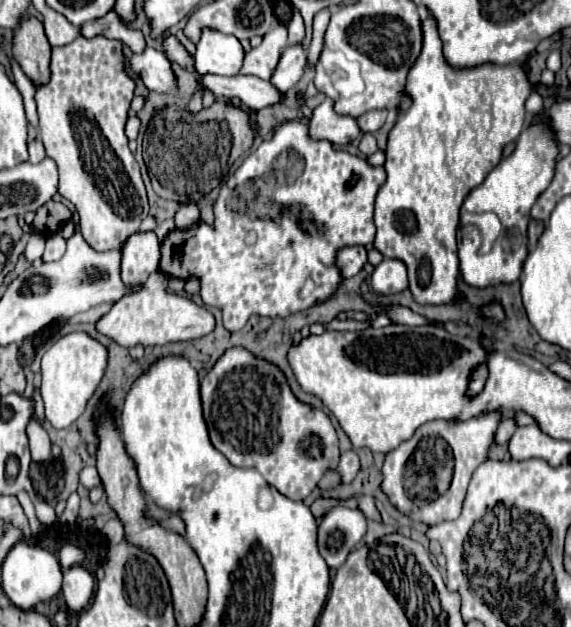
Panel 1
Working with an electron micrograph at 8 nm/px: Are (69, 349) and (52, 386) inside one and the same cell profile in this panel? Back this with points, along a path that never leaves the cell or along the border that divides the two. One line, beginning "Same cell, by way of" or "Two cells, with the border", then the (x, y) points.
Same cell, by way of (63, 369)

